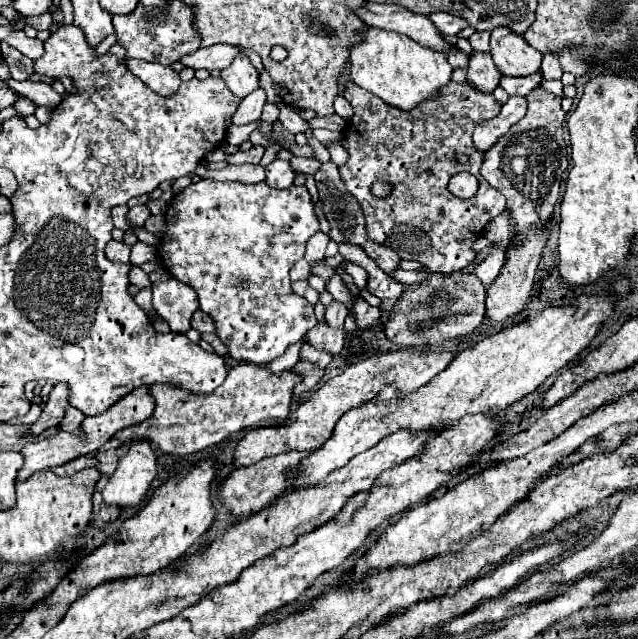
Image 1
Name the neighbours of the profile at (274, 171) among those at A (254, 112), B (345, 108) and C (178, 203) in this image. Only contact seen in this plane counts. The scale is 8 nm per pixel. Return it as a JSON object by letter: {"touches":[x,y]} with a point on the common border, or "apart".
{"A":"apart","B":"apart","C":{"touches":[275,187]}}

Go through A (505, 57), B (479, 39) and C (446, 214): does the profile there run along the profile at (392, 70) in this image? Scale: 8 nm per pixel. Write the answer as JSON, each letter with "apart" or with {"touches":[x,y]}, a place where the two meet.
{"A":"apart","B":"apart","C":{"touches":[394,106]}}

